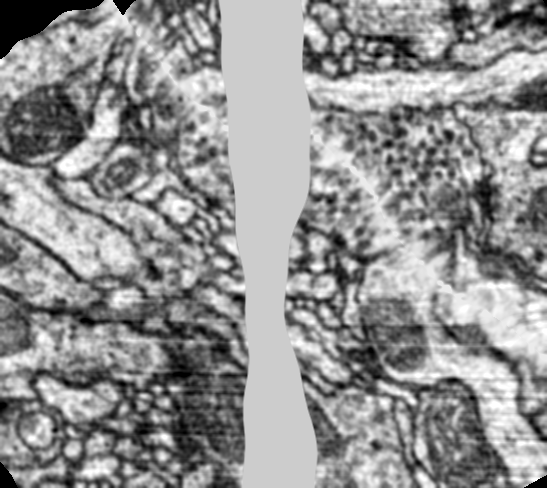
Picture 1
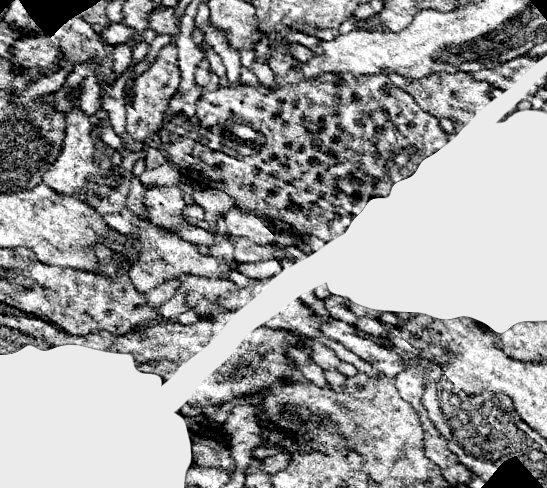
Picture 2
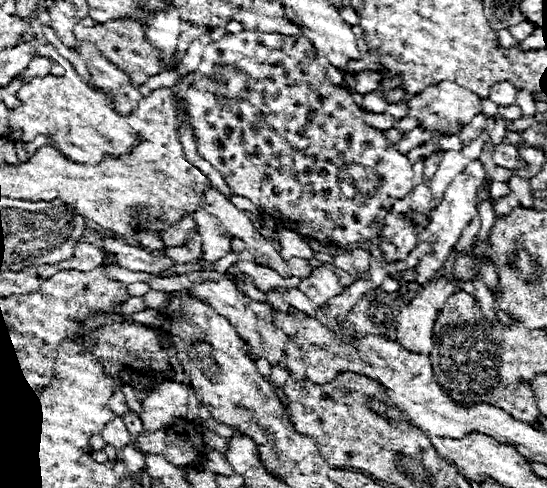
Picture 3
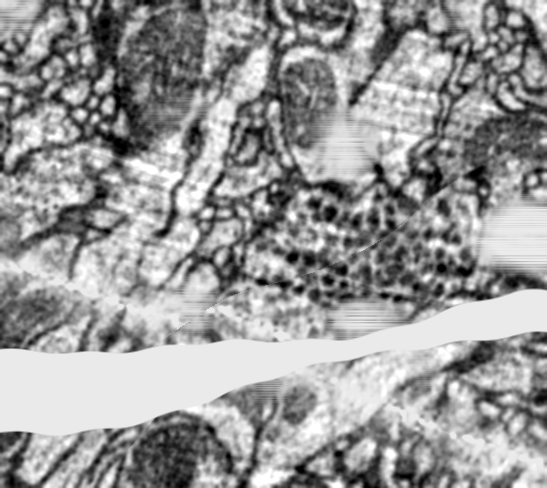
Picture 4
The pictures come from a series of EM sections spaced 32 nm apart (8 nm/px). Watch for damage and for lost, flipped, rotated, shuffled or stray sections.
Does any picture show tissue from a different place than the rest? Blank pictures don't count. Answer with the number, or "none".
none

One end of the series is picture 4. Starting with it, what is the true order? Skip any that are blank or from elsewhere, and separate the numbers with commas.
4, 1, 2, 3

